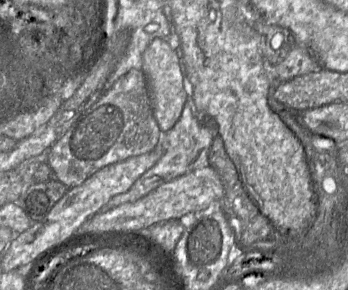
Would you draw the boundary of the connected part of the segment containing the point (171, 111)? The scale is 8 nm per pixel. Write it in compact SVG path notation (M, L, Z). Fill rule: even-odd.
M155 38L143 54L142 71L148 80L153 116L161 132L166 132L179 120L187 101L178 53L172 49L167 41Z

